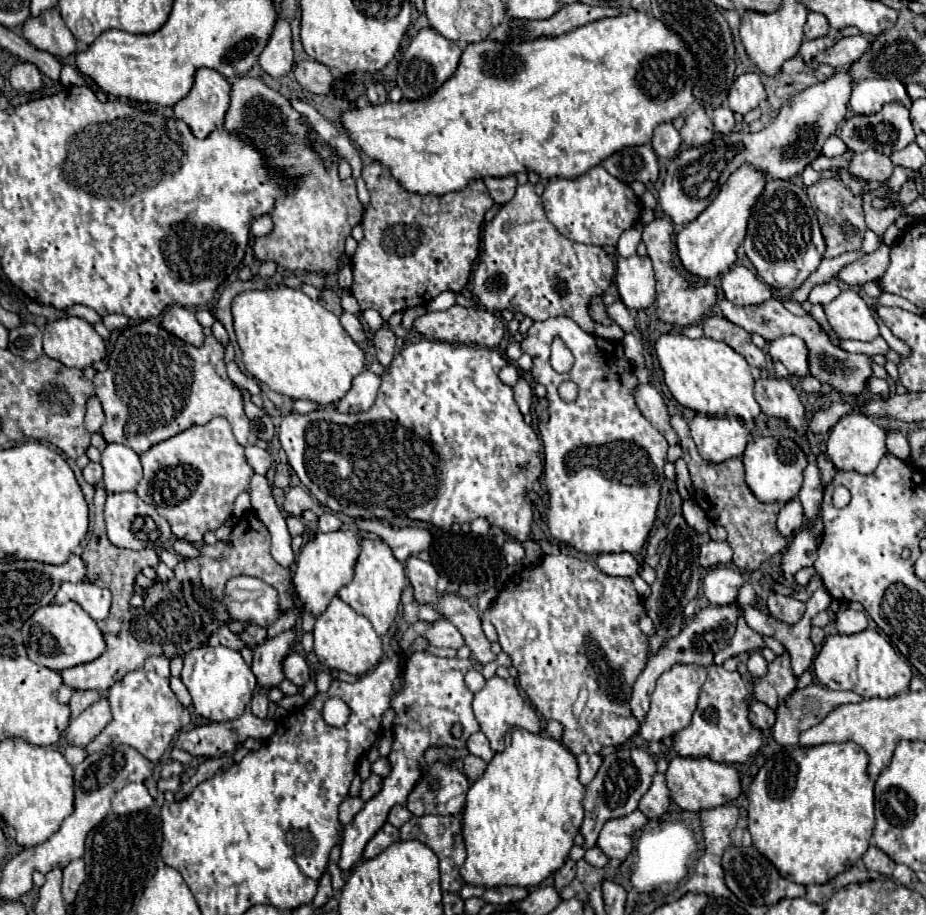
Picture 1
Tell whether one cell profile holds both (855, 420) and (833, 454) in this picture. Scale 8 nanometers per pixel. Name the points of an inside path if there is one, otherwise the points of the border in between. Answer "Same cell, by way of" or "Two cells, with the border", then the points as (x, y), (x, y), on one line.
Same cell, by way of (844, 437)

